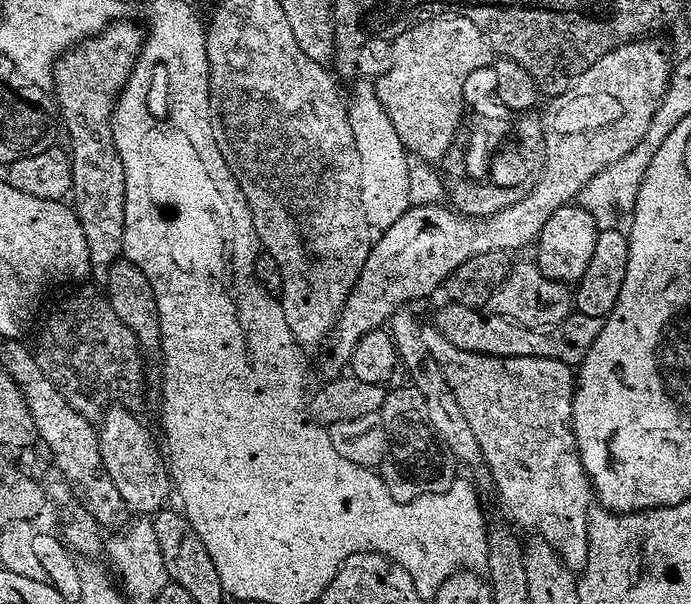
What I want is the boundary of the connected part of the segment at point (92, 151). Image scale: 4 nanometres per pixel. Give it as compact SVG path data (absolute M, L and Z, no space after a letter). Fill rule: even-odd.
M113 22L97 36L68 49L52 69L51 85L56 88L54 104L62 128L64 124L68 131L67 147L72 158L70 204L82 226L82 234L86 234L91 275L100 278L107 277L110 266L121 259L124 251L126 178L112 141L112 111L140 59L146 39L141 25L139 28L136 24L124 23Z

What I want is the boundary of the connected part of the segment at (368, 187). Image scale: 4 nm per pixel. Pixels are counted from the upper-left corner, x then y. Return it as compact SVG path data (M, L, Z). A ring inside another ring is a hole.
M368 78L357 81L352 88L352 97L349 95L346 103L354 146L358 146L358 162L362 162L362 214L366 214L369 228L383 230L394 226L394 222L398 222L410 207L410 154L402 138L398 138L398 130L394 130L390 114L386 114L386 110L382 110L382 102L378 102L375 83Z

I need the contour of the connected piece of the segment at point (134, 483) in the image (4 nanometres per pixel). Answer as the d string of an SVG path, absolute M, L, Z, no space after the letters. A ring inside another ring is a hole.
M113 406L103 413L98 424L98 435L100 438L100 453L102 462L106 466L106 472L118 486L118 494L122 494L122 502L136 514L155 514L169 503L168 495L171 497L174 492L174 485L170 475L169 465L165 457L156 449L156 440L148 433L148 428L132 412L127 412L127 407Z

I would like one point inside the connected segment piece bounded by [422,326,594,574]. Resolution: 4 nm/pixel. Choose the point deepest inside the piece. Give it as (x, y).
(520, 409)

